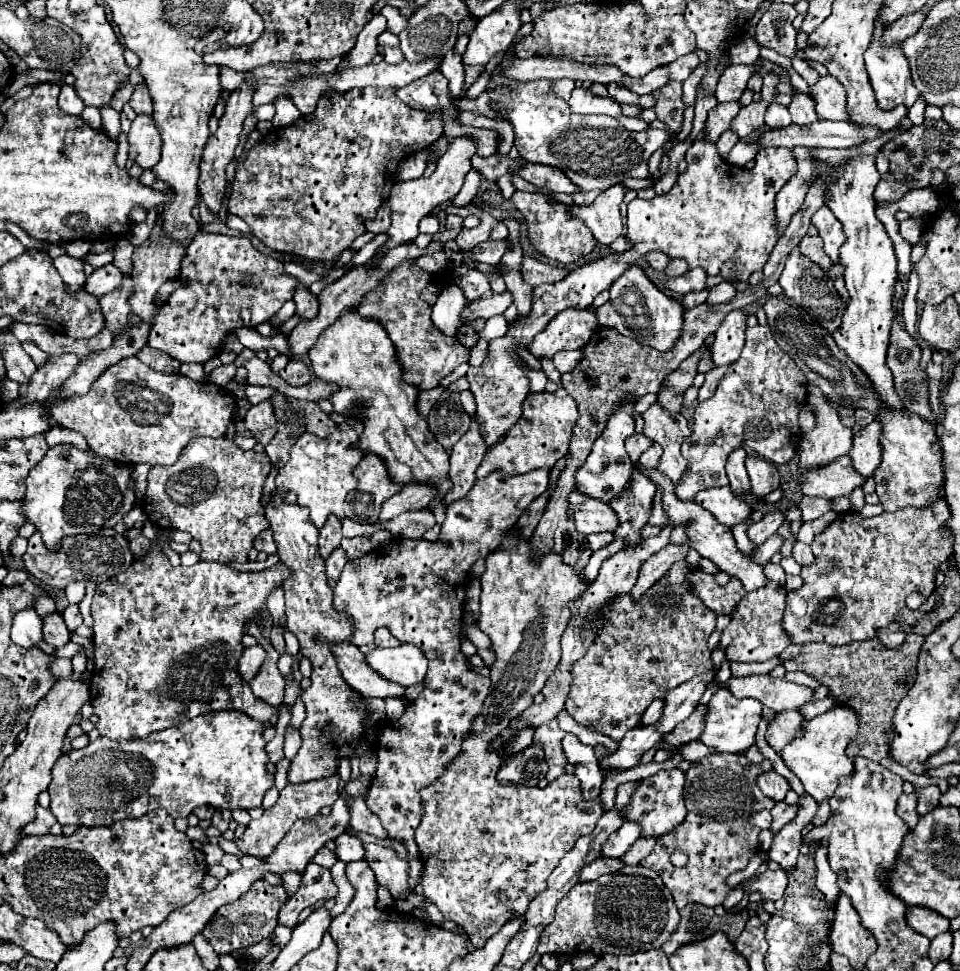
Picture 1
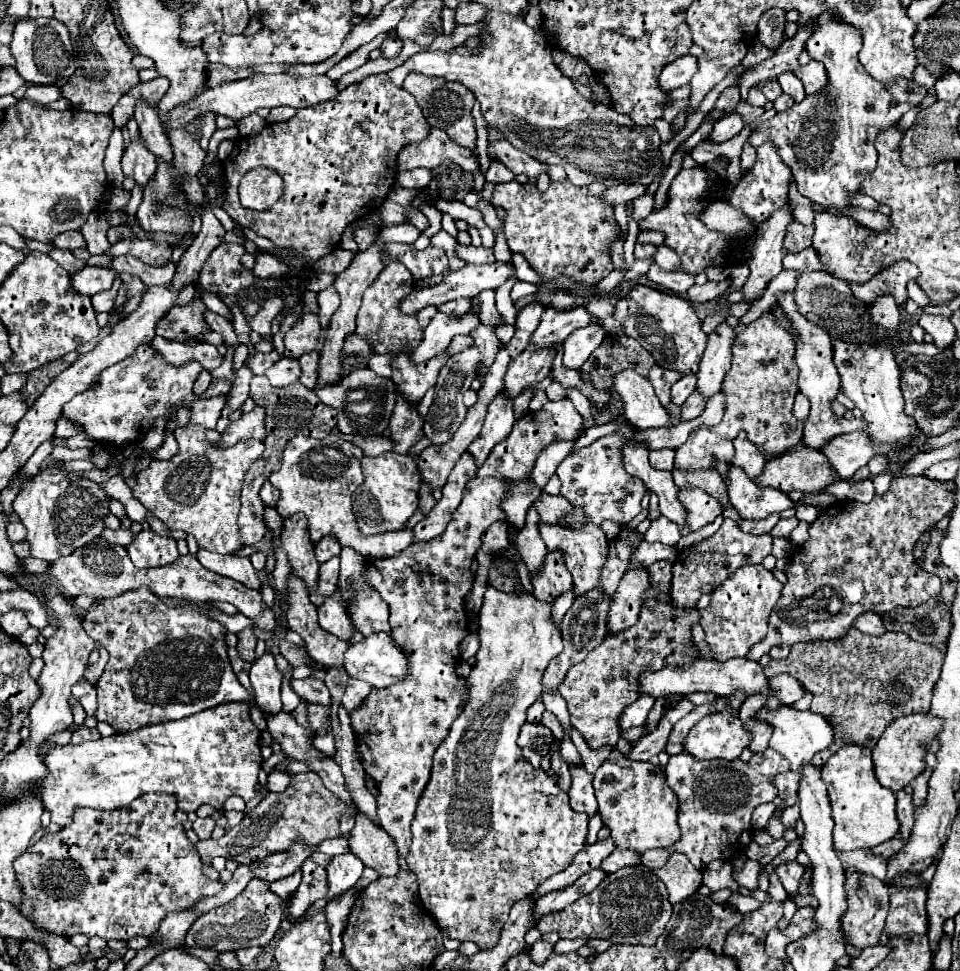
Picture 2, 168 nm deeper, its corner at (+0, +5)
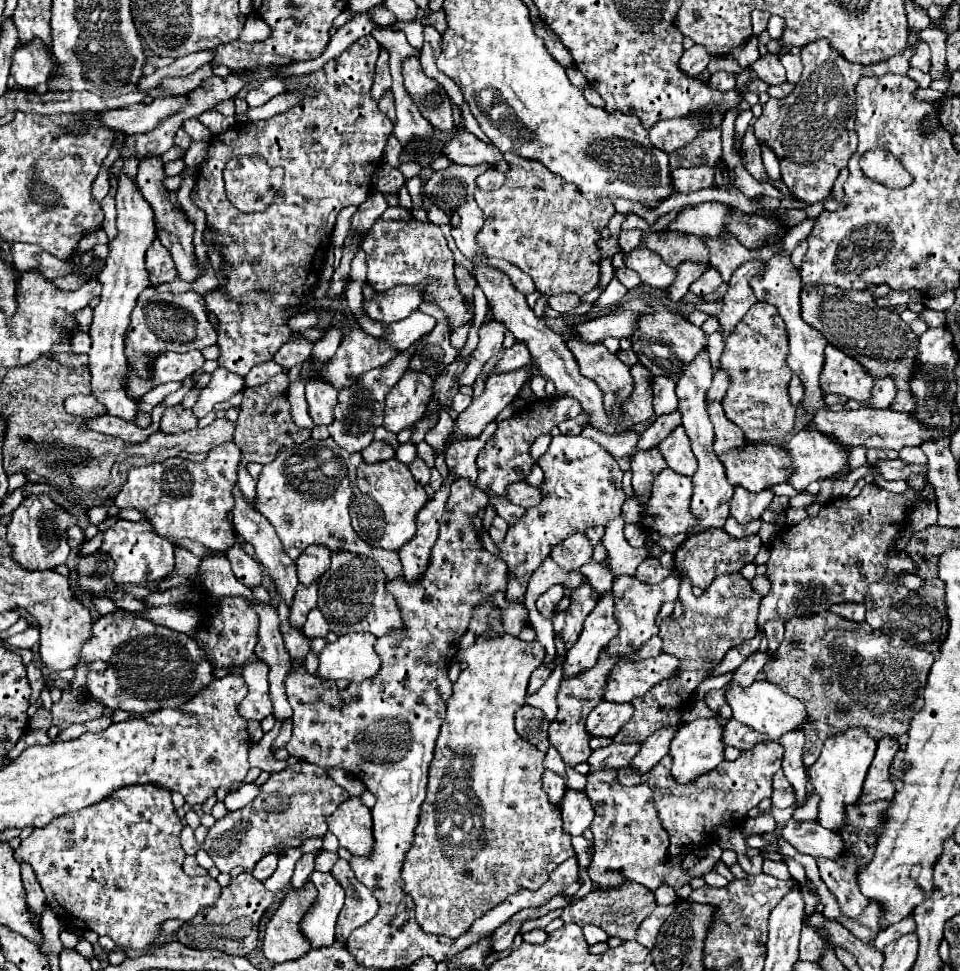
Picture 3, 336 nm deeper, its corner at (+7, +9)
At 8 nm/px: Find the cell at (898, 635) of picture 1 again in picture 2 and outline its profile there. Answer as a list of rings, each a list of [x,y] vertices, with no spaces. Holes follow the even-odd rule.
[[[874,613],[862,615],[862,619],[858,619],[854,623],[854,627],[860,629],[862,633],[868,633],[868,635],[884,635],[886,633],[886,627],[882,623],[882,617],[880,615],[874,615]]]

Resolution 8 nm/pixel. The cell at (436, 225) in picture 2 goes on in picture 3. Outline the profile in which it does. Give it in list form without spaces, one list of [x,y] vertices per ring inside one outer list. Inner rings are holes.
[[[416,176],[406,182],[407,189],[412,197],[413,209],[422,207],[422,184],[421,179]]]

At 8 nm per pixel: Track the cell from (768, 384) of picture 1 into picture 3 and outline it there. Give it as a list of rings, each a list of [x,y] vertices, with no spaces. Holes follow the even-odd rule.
[[[755,303],[727,337],[721,369],[729,373],[729,389],[721,401],[729,421],[745,433],[747,443],[783,443],[795,425],[795,407],[789,399],[793,371],[787,367],[787,329],[775,307]]]

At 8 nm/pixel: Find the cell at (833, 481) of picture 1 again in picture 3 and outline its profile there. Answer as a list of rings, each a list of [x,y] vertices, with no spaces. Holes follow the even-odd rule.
[[[771,443],[745,445],[743,451],[727,451],[727,455],[719,455],[719,461],[727,469],[727,481],[751,493],[759,493],[773,483],[783,483],[791,475],[787,451]]]

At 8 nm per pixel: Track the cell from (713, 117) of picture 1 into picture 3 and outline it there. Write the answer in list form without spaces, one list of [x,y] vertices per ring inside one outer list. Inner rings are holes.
[[[717,71],[711,75],[709,79],[709,85],[717,91],[729,91],[729,89],[735,89],[735,73],[729,73],[729,71]]]

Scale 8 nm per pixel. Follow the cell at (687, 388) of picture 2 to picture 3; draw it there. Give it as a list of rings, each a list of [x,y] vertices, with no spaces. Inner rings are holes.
[[[653,377],[651,381],[651,391],[653,391],[653,411],[655,417],[671,413],[677,409],[677,395],[675,395],[675,381],[669,377]]]

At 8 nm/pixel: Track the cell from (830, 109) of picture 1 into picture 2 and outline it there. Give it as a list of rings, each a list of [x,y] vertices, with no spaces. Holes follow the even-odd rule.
[[[810,61],[808,65],[800,65],[794,75],[804,83],[804,89],[808,95],[822,91],[822,87],[828,83],[826,69],[822,67],[820,61]]]

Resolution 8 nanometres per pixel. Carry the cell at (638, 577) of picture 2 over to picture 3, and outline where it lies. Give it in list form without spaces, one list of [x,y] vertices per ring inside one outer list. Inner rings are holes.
[[[611,593],[603,595],[597,601],[597,607],[585,619],[577,643],[571,647],[571,651],[563,661],[563,679],[571,679],[571,675],[579,675],[591,669],[599,659],[599,651],[619,633],[613,609],[615,605]]]

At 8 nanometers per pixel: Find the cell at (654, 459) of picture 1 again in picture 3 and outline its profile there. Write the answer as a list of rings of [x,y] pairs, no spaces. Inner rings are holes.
[[[659,449],[649,451],[637,451],[631,461],[631,473],[633,473],[633,489],[635,495],[639,495],[643,501],[647,499],[647,493],[651,489],[653,479],[661,469],[665,469],[667,463],[663,463],[663,457]]]

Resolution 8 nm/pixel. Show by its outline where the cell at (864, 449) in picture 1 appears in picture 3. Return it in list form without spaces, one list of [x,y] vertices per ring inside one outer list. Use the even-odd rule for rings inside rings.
[[[813,429],[795,433],[783,447],[791,455],[793,465],[793,473],[787,483],[797,493],[803,493],[813,481],[831,479],[847,465],[847,451],[843,451],[827,435]]]

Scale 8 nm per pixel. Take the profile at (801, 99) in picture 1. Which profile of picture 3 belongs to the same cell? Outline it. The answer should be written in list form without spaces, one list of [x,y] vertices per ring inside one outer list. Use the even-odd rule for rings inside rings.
[[[767,53],[767,55],[761,55],[753,65],[751,65],[753,73],[765,81],[767,85],[779,85],[785,81],[785,71],[783,71],[783,65],[779,63],[779,57],[773,55],[773,53]]]

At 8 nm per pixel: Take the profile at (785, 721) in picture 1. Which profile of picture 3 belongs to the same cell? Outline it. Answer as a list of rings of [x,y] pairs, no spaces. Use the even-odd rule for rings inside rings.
[[[731,719],[725,727],[723,727],[723,743],[731,745],[735,749],[753,749],[757,743],[767,742],[768,739],[764,734],[757,731],[751,731],[751,727],[737,723],[735,719]]]

